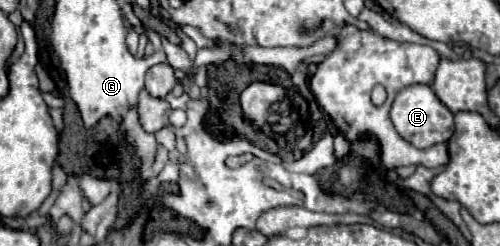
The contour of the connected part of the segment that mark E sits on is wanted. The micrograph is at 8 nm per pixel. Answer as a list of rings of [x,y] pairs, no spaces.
[[[413,84],[403,88],[391,106],[391,122],[395,130],[413,146],[429,148],[439,142],[447,142],[453,134],[453,114],[451,110],[435,96],[433,88],[427,84]]]

